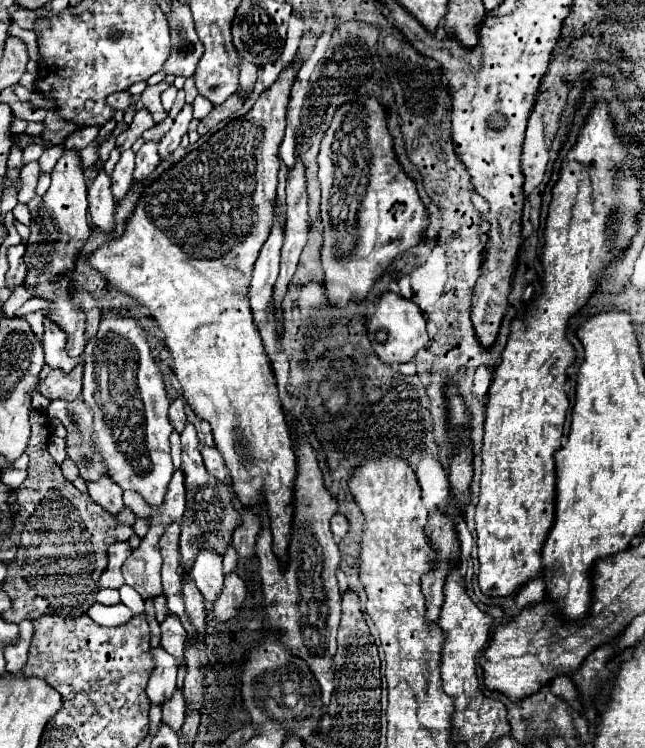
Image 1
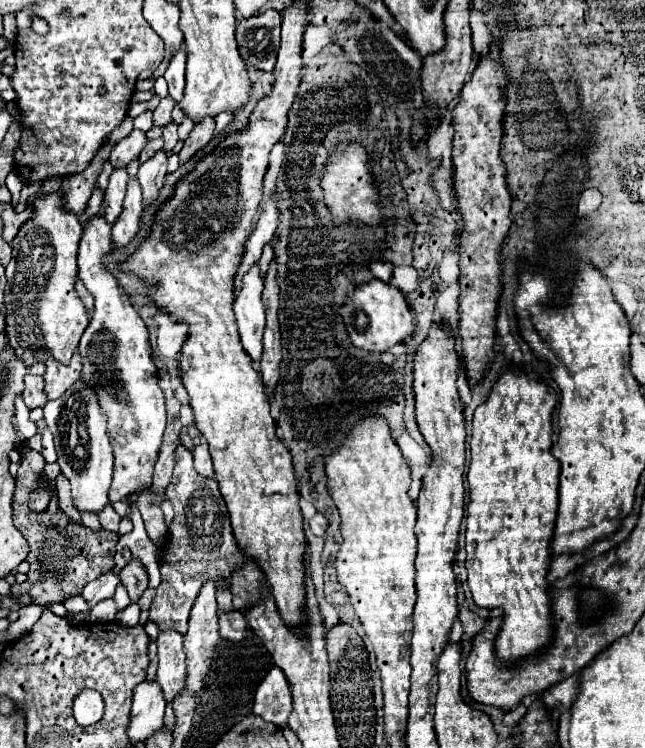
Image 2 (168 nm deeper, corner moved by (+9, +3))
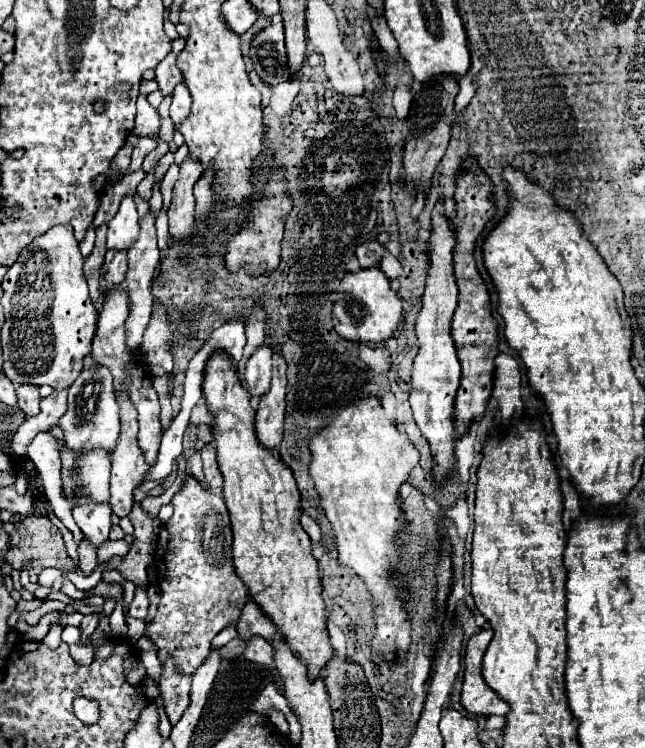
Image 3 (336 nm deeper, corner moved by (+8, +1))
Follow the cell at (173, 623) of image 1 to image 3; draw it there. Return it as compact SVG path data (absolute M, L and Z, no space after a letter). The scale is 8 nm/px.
M169 655L163 661L163 671L161 671L161 699L165 705L165 713L171 721L171 725L181 719L185 707L189 705L189 683L191 675L177 671L173 657Z

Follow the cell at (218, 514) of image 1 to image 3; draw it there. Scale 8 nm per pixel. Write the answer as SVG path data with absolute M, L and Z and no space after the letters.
M185 475L183 487L173 497L175 513L173 517L161 527L159 533L159 551L157 551L157 577L161 587L161 603L157 615L149 623L145 635L155 643L159 651L159 659L163 661L167 655L175 657L177 669L183 673L193 673L205 655L209 655L209 647L213 637L239 619L241 607L247 603L247 587L241 577L235 573L231 561L231 523L229 511L221 495L205 489L193 475Z

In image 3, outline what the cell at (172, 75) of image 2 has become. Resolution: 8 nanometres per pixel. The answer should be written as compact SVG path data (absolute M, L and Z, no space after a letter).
M179 83L173 91L173 103L171 103L171 119L173 123L181 123L189 115L191 109L191 95L185 83Z

